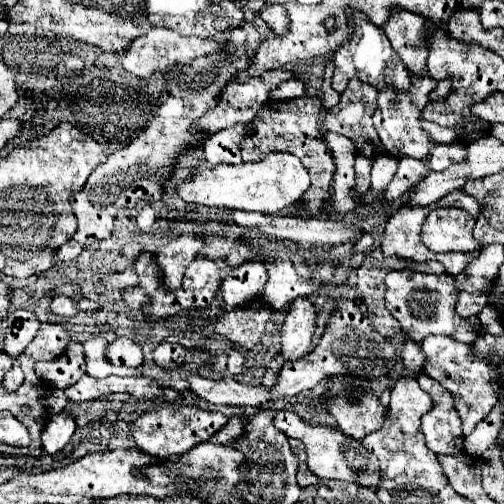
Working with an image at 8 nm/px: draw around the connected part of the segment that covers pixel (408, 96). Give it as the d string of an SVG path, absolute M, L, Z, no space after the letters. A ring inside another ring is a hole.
M412 76L412 86L408 88L408 92L394 94L390 88L380 90L378 112L372 116L372 122L374 122L374 128L388 154L392 154L396 158L410 156L410 158L420 158L420 160L428 156L432 142L430 142L428 134L420 128L418 118L420 118L424 106L430 102L430 92L436 88L436 84L438 84L436 80L430 80L426 76L418 78L418 80L414 80L414 76Z

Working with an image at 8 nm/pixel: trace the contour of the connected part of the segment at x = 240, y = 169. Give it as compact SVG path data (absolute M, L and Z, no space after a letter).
M268 152L264 160L242 162L242 164L210 164L208 160L198 160L190 180L176 186L178 196L184 202L216 206L216 208L236 208L236 210L256 210L264 214L280 214L290 204L298 202L302 194L310 188L310 174L302 162L288 152Z

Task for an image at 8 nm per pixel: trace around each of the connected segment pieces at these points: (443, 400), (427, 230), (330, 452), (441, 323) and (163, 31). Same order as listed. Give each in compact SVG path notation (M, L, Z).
M424 372L416 380L420 388L432 396L432 408L422 416L422 434L426 436L426 446L434 454L460 454L464 436L460 416L452 404L452 394L440 386L440 382L430 380L430 376Z
M434 208L424 226L422 240L432 252L472 252L482 248L474 236L474 218L460 208Z
M278 412L276 414L276 428L282 430L286 436L296 438L304 444L308 452L308 468L322 480L348 480L360 486L376 488L380 486L380 472L378 472L378 460L372 456L360 440L346 436L338 428L330 428L328 424L308 424L304 418L300 418L294 412Z
M396 270L388 272L386 276L386 308L402 324L402 330L416 342L422 342L430 334L440 334L468 344L482 334L477 316L462 318L456 314L456 300L456 278L450 274L422 274L414 270Z
M153 28L148 34L132 40L124 52L116 54L116 58L130 74L134 74L138 78L148 78L156 72L164 74L164 72L168 72L168 68L176 68L180 64L190 64L198 56L208 56L208 52L220 52L220 48L224 48L224 40L226 40L226 36L220 36L216 40L200 40L198 36L180 36L178 32L172 32L168 28Z

